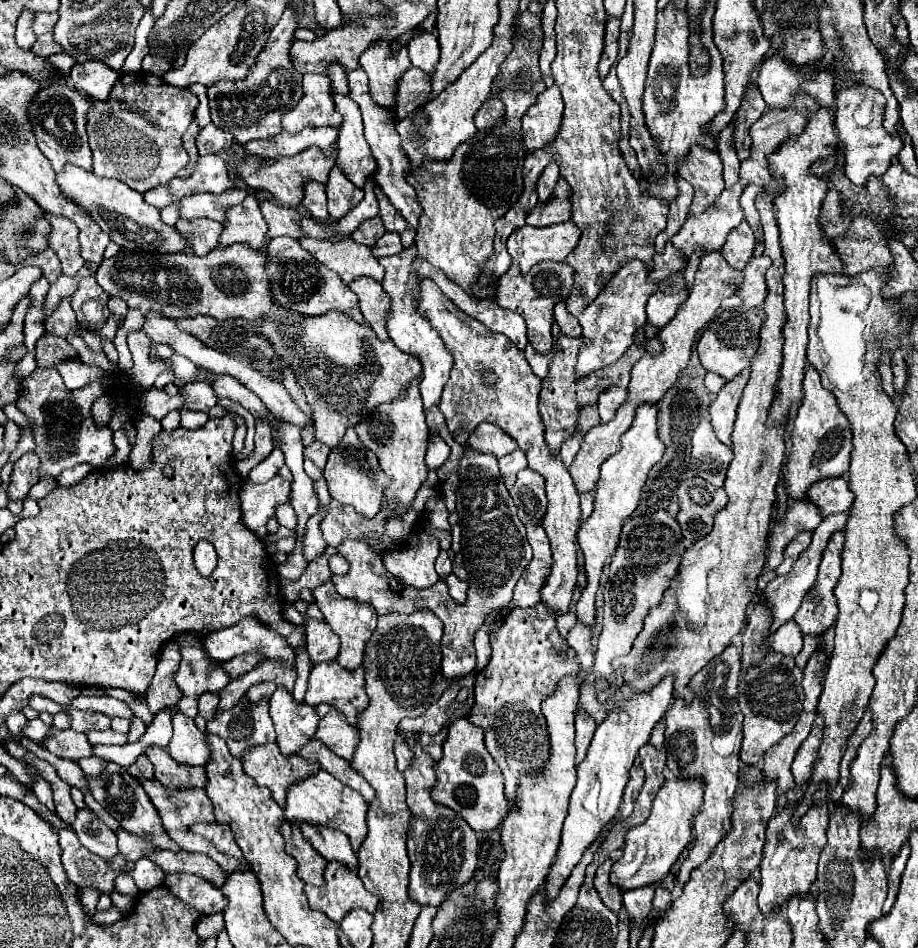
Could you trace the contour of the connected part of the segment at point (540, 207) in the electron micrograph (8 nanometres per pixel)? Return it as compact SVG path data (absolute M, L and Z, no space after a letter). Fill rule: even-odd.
M558 180L554 194L547 202L539 202L536 208L526 216L526 224L544 228L552 224L560 224L570 220L570 202L568 202L568 184L566 180Z

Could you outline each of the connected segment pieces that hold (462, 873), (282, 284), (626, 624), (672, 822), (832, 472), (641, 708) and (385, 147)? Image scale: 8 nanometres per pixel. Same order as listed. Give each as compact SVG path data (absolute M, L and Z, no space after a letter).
M410 736L406 740L414 752L414 764L404 772L406 792L408 792L408 808L412 812L410 832L408 832L408 858L412 862L410 870L410 898L420 904L440 906L446 896L466 884L478 868L478 850L480 842L476 832L458 816L454 810L436 804L430 798L430 790L436 782L434 766L428 754L418 746L418 736Z
M280 236L272 238L266 246L266 272L270 276L270 292L272 300L280 304L280 308L304 314L304 316L322 316L334 308L346 310L358 304L356 294L340 280L340 276L326 266L318 264L304 248L300 248L298 240Z
M658 510L646 516L632 516L620 532L618 550L608 566L608 576L602 584L602 632L596 638L594 674L608 678L612 688L622 686L622 670L612 672L612 660L630 652L634 638L642 630L642 620L652 606L662 602L662 594L670 588L684 554L682 532L674 516Z
M692 778L666 780L652 802L650 816L638 828L628 830L626 842L622 848L624 856L618 862L614 862L610 880L620 890L642 888L642 886L650 886L650 884L664 880L672 864L678 860L680 852L692 840L690 824L700 804L702 804L702 782L700 780L692 780Z
M808 368L804 376L804 402L792 424L790 444L792 446L786 456L786 472L784 472L784 482L790 498L806 496L806 490L820 478L848 474L850 454L852 454L850 422L846 420L846 416L842 416L836 396L830 390L822 388L820 376L814 368Z
M664 678L650 694L634 694L628 696L626 702L620 704L610 716L596 728L596 734L590 742L586 758L576 766L578 782L570 796L570 810L562 826L562 840L556 854L556 862L552 864L548 876L546 876L546 888L544 898L546 904L556 900L562 884L570 876L572 868L580 862L580 856L584 850L598 838L598 834L604 830L604 826L618 816L620 804L622 804L622 792L628 784L630 768L638 756L638 750L648 744L650 732L656 726L656 722L662 718L666 708L670 706L674 698L674 678Z
M362 68L348 74L348 88L350 88L350 98L362 110L364 136L366 136L366 142L370 144L370 150L372 150L372 154L376 158L376 164L378 164L378 170L376 170L374 178L378 180L378 186L382 188L382 192L388 196L390 204L404 216L404 220L412 228L418 230L420 216L422 216L422 206L416 200L416 190L404 178L404 168L408 168L408 160L406 160L406 154L400 148L400 136L396 132L396 120L392 118L392 112L386 112L386 108L382 108L380 104L374 104L374 100L370 100L368 76L366 76L366 72Z

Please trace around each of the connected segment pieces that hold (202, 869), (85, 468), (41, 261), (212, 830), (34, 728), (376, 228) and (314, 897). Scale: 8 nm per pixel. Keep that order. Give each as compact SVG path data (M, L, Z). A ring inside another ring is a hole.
M150 850L146 858L152 860L156 866L160 866L166 874L188 872L188 874L202 876L204 880L208 880L208 882L212 882L216 886L222 886L226 882L226 876L218 868L218 864L214 864L214 860L210 860L208 856L202 856L198 852Z
M76 464L74 468L68 468L66 472L62 472L62 476L58 476L58 484L60 486L74 486L78 484L86 474L90 474L94 468L90 464Z
M46 248L44 252L38 252L38 254L34 254L26 260L20 260L16 264L16 268L20 268L20 266L38 266L38 268L42 268L42 274L48 278L48 282L54 282L62 274L60 260L50 248Z
M194 824L194 828L190 828L190 832L204 836L206 840L210 840L218 852L226 852L226 856L234 856L236 860L244 860L242 850L238 848L230 826L228 824Z
M36 718L36 720L30 720L30 722L28 722L28 726L24 728L24 732L26 732L26 736L28 736L30 740L42 744L42 740L46 740L46 736L50 736L50 728L52 728L52 726L48 726L48 724L44 724L40 718Z
M374 216L372 220L366 220L364 224L360 224L354 232L352 232L352 238L356 242L362 242L366 246L372 246L382 234L384 234L384 226L382 226L382 220L378 216Z
M328 862L324 886L306 886L304 892L308 896L310 908L324 912L334 922L340 922L352 908L362 908L374 914L378 906L378 898L364 888L358 874L338 862Z

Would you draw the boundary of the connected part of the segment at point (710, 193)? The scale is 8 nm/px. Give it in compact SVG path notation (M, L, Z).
M694 146L690 152L678 160L678 174L688 180L694 188L694 200L690 206L690 214L702 212L708 208L724 190L722 180L722 162L716 152Z

